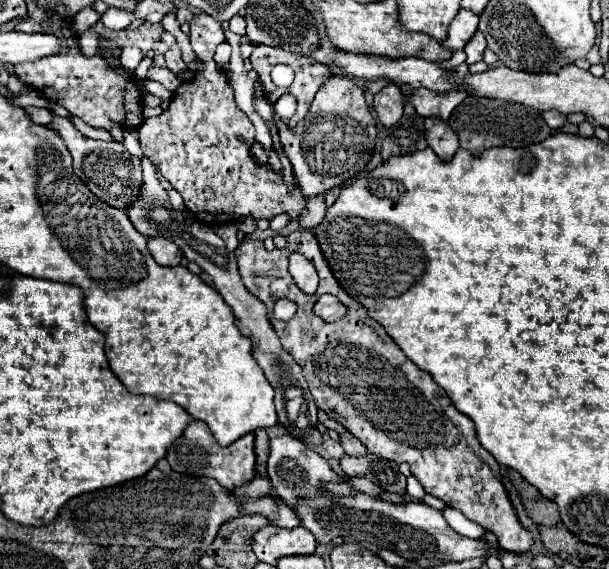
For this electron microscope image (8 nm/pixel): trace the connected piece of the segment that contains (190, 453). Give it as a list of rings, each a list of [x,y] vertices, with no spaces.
[[[192,420],[184,434],[168,448],[166,460],[170,462],[174,472],[188,474],[188,476],[208,476],[214,478],[220,486],[226,490],[232,490],[244,482],[248,482],[256,472],[256,454],[254,454],[254,434],[244,434],[230,446],[222,448],[212,438],[212,432],[208,430],[208,424],[200,420]]]

